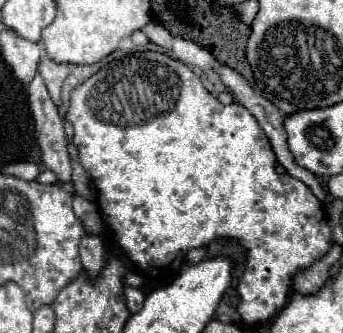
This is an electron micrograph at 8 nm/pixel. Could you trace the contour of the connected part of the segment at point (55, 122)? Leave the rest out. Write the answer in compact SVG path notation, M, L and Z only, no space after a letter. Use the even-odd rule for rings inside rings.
M39 73L29 83L29 107L35 119L35 135L41 147L43 165L51 169L61 183L71 183L71 161L63 133L63 119Z

